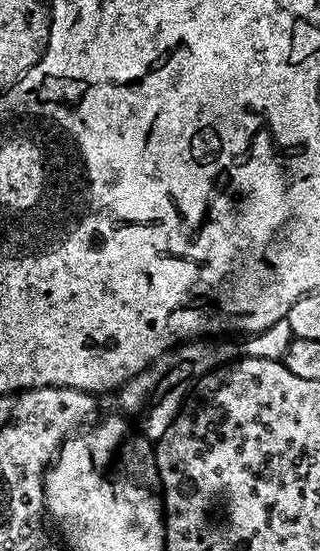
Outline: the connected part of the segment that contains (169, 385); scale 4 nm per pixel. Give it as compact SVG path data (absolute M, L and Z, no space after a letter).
M286 320L272 323L262 333L243 336L235 345L222 341L219 345L206 345L210 343L183 343L158 357L144 371L140 371L132 380L126 382L117 390L116 397L122 400L123 414L129 415L136 422L137 428L143 437L151 443L156 443L168 431L174 422L174 416L182 408L185 400L190 395L195 381L205 377L214 369L230 364L235 358L267 357L273 361L282 358L288 351L288 343L292 340L290 328Z

